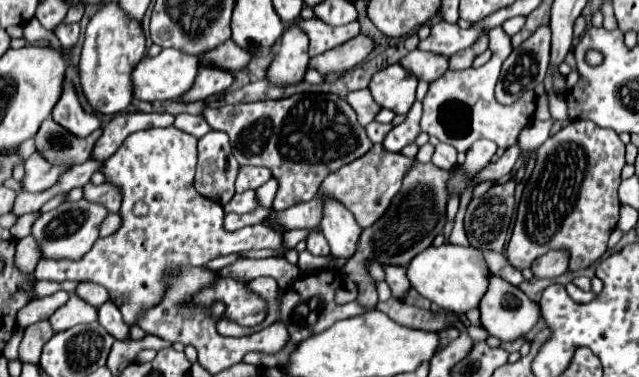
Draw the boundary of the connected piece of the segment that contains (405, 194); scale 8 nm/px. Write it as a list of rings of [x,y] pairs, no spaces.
[[[415,162],[415,166],[405,176],[397,198],[393,198],[393,206],[389,206],[389,210],[383,214],[379,222],[369,226],[369,230],[363,230],[359,248],[353,254],[353,258],[347,262],[343,272],[359,284],[357,302],[361,302],[361,306],[367,312],[377,306],[377,290],[375,290],[375,280],[371,280],[371,276],[363,266],[365,260],[375,258],[379,264],[407,266],[419,252],[429,248],[433,238],[441,234],[445,226],[445,206],[447,206],[445,182],[447,180],[449,180],[449,172],[437,170],[431,162],[429,164]]]

